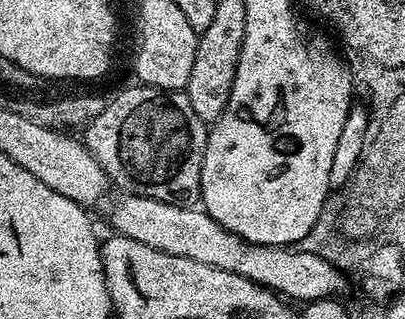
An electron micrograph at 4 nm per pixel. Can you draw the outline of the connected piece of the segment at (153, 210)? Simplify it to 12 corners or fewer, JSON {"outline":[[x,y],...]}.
{"outline":[[128,192],[110,231],[269,287],[341,296],[346,275],[306,248],[245,242],[203,208]]}

